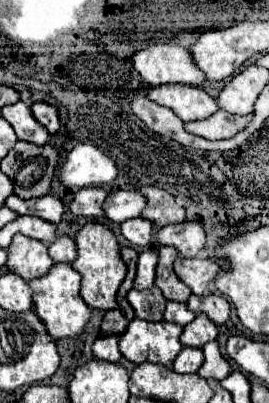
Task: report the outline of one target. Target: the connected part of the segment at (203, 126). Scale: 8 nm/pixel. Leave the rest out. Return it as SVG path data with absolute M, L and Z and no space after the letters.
M219 109L215 115L211 115L205 121L185 123L185 129L205 139L229 139L231 135L237 135L241 129L245 129L247 123L251 123L251 117L233 115Z

